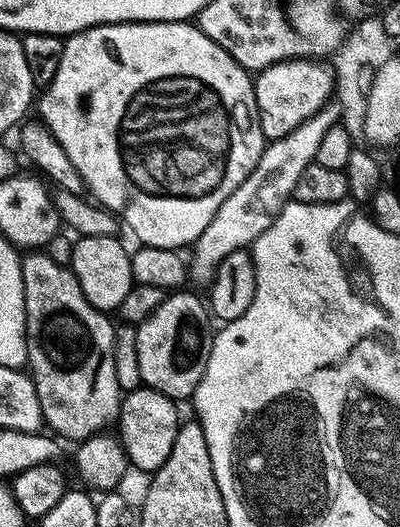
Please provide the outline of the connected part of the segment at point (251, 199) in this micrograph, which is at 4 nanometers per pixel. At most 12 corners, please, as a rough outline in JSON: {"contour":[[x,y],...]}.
{"contour":[[331,101],[269,140],[192,244],[188,279],[214,282],[291,202],[342,111]]}

